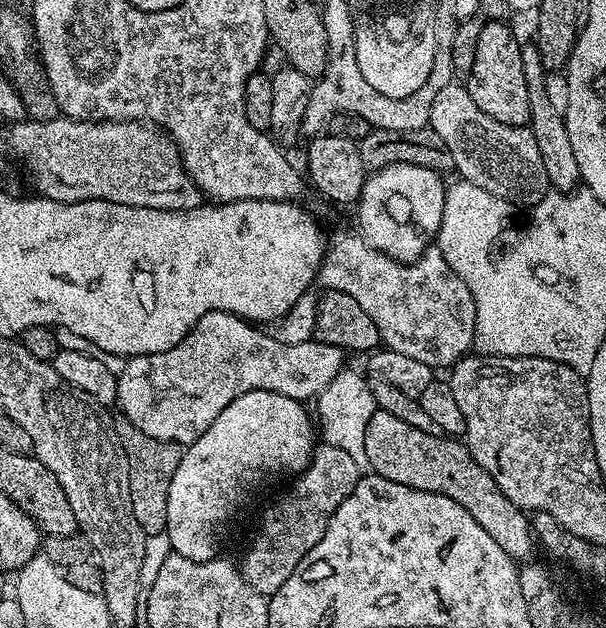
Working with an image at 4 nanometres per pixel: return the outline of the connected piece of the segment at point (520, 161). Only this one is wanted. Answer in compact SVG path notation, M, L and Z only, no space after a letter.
M453 81L437 93L437 101L431 106L430 130L437 133L447 150L453 167L459 170L460 180L484 187L489 193L501 197L505 201L514 203L520 209L536 207L549 194L551 182L545 173L545 164L541 162L541 149L537 149L537 137L533 137L530 126L514 127L505 125L493 117L489 117L481 109L477 109L477 101L469 97L466 86Z

